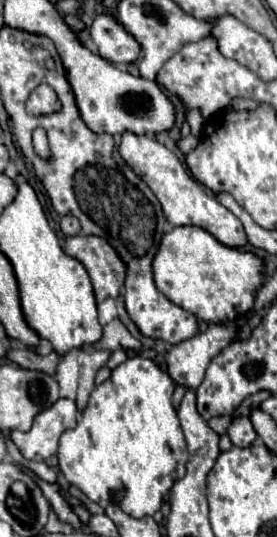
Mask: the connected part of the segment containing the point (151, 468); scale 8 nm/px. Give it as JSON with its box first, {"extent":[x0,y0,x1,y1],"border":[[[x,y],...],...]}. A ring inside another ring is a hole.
{"extent":[58,357,186,519],"border":[[[130,357],[122,365],[118,365],[112,375],[96,385],[88,399],[88,407],[82,413],[82,419],[72,431],[64,431],[58,447],[58,467],[68,483],[76,485],[90,501],[100,507],[108,507],[110,503],[120,505],[120,509],[136,519],[144,515],[154,515],[164,495],[172,489],[172,485],[184,477],[186,473],[186,441],[180,429],[178,415],[172,407],[172,393],[176,383],[172,383],[166,371],[144,357]],[[116,491],[122,491],[122,499],[116,501]]]}

